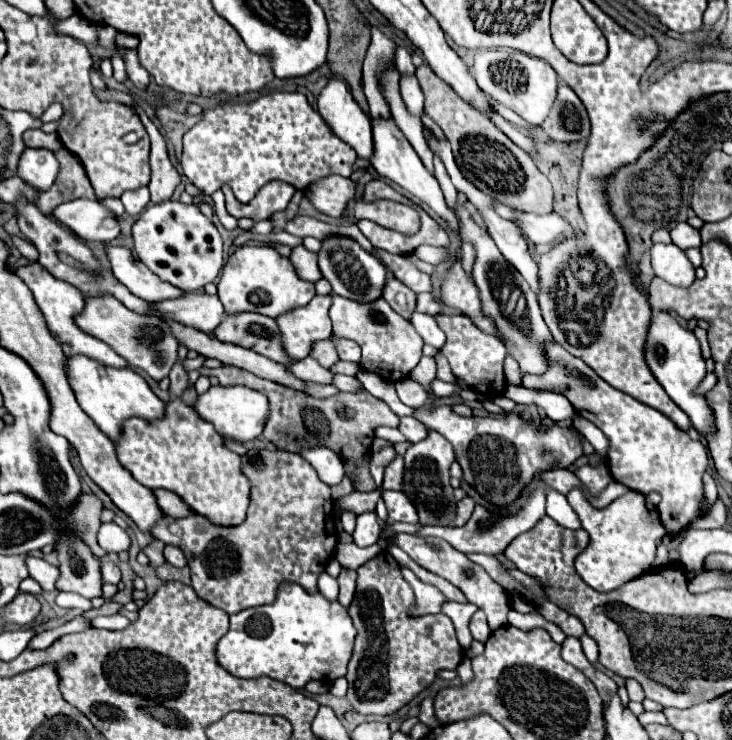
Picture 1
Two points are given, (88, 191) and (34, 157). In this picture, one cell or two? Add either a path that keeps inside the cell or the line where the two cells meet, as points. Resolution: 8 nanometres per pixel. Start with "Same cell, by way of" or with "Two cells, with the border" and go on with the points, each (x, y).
Two cells, with the border (41, 193), (48, 191), (52, 187), (52, 184), (54, 184), (56, 178), (58, 177), (58, 174), (60, 173), (60, 163), (56, 158), (55, 151)

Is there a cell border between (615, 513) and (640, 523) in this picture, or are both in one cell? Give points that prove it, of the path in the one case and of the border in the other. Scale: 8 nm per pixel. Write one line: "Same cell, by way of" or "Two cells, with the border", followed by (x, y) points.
Same cell, by way of (627, 518)

